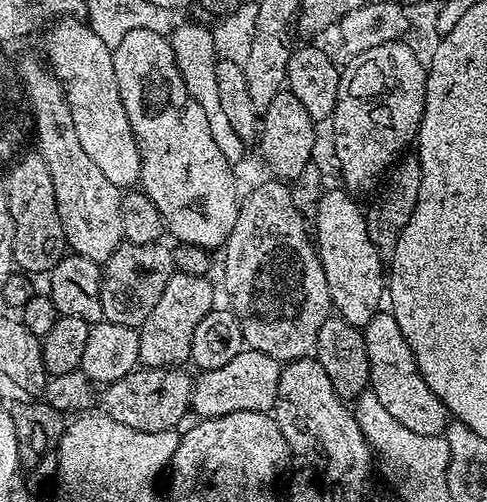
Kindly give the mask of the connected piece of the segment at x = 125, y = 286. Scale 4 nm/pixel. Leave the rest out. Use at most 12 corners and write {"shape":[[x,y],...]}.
{"shape":[[122,242],[102,266],[106,322],[144,323],[177,267],[171,247]]}

